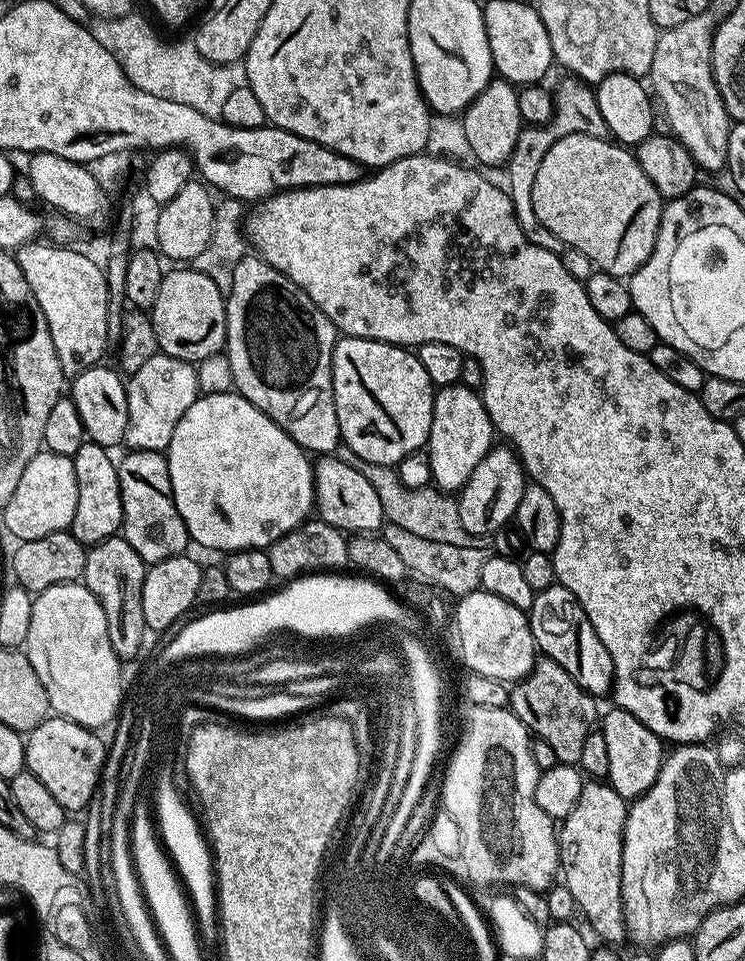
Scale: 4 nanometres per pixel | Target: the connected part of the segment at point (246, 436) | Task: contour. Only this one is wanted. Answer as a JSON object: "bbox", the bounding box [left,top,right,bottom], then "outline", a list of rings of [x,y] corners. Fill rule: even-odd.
{"bbox":[166,391,316,554],"outline":[[[235,391],[226,394],[210,394],[209,396],[200,394],[190,408],[182,414],[182,422],[178,422],[178,426],[174,426],[174,438],[170,438],[166,455],[170,470],[172,497],[178,506],[178,514],[182,514],[182,522],[186,526],[189,537],[195,543],[197,540],[204,548],[217,548],[218,551],[224,552],[223,554],[241,552],[243,548],[267,549],[268,545],[273,544],[278,538],[282,538],[282,534],[294,530],[313,515],[316,495],[314,494],[314,478],[312,477],[314,464],[309,453],[298,447],[294,438],[290,438],[290,434],[281,430],[267,414],[258,410],[246,397]]]}

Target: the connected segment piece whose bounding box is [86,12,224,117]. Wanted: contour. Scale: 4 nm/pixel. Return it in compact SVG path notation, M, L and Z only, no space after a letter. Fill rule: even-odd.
M135 12L117 17L92 16L88 18L86 27L106 50L110 50L118 57L128 80L136 88L146 90L156 97L182 102L183 105L190 102L190 107L196 104L196 108L200 106L200 110L204 108L204 111L215 112L217 117L220 116L224 102L210 100L210 96L217 95L217 92L212 92L216 86L206 83L212 72L212 66L198 51L193 39L188 38L180 43L166 42L156 34L146 17ZM150 60L158 62L150 63Z

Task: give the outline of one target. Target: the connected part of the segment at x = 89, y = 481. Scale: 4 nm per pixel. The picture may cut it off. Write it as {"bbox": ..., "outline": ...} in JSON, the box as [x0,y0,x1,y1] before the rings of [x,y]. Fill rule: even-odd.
{"bbox":[70,442,124,544],"outline":[[[85,442],[82,450],[78,450],[78,454],[72,457],[74,474],[78,478],[78,506],[74,510],[74,522],[70,531],[79,544],[100,544],[106,538],[117,535],[124,523],[117,461],[114,456],[112,460],[112,455],[101,444]]]}

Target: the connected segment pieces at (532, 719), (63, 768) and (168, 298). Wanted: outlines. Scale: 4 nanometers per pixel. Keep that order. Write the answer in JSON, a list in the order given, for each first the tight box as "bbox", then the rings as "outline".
[{"bbox":[508,658,598,765],"outline":[[[547,658],[537,659],[536,664],[530,670],[530,674],[526,674],[511,685],[508,703],[512,713],[528,727],[529,733],[535,739],[546,742],[554,749],[559,763],[579,765],[582,758],[582,746],[586,743],[586,734],[590,734],[594,730],[595,724],[592,723],[595,720],[597,723],[598,720],[598,712],[596,716],[598,700],[586,690],[582,690],[582,686],[578,686],[578,682],[574,682],[574,678],[570,678],[570,674],[566,674],[566,670],[562,666],[558,666],[558,662]]]},{"bbox":[24,714,106,813],"outline":[[[55,714],[49,715],[33,732],[27,733],[24,741],[27,771],[45,784],[46,790],[54,794],[58,806],[62,806],[65,813],[83,813],[96,792],[106,751],[105,741],[100,741],[96,736],[99,735],[93,729],[83,728],[78,722]]]},{"bbox":[150,266,228,362],"outline":[[[176,266],[173,270],[165,271],[162,278],[162,286],[158,286],[158,298],[154,298],[154,306],[150,310],[152,318],[152,325],[154,326],[154,334],[158,338],[158,346],[160,352],[168,356],[173,356],[176,359],[187,360],[189,362],[198,362],[202,358],[210,358],[210,354],[218,354],[224,352],[228,343],[228,331],[226,330],[226,310],[228,305],[226,303],[225,293],[218,290],[218,286],[214,286],[214,282],[210,282],[210,278],[206,278],[206,274],[202,274],[194,266]]]}]

